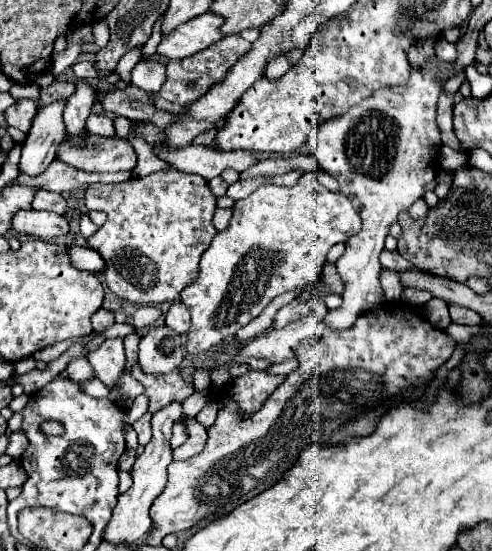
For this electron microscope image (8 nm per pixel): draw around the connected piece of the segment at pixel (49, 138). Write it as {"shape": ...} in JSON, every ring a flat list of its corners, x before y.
{"shape":[[60,99,36,113,20,157,22,173,38,175,46,169,46,165,50,165,50,161,54,161,58,145,66,139,66,129,62,119,64,109,66,109,66,99]]}

